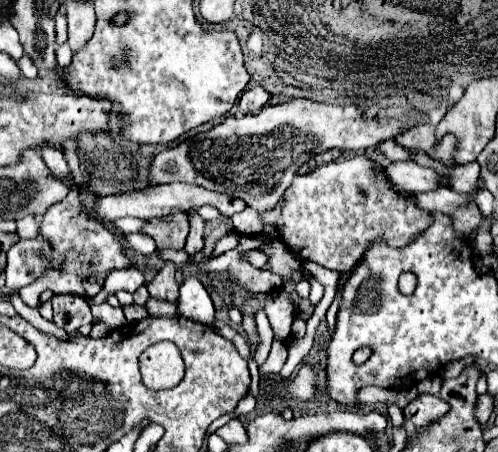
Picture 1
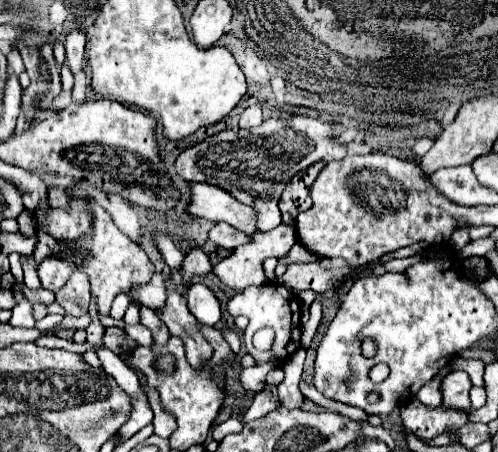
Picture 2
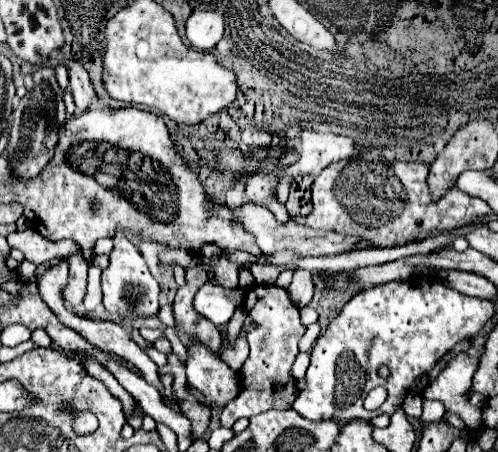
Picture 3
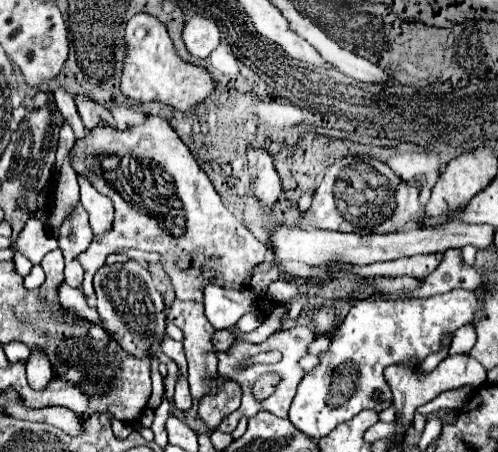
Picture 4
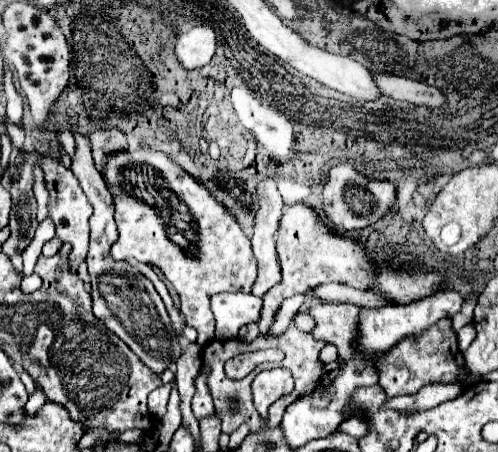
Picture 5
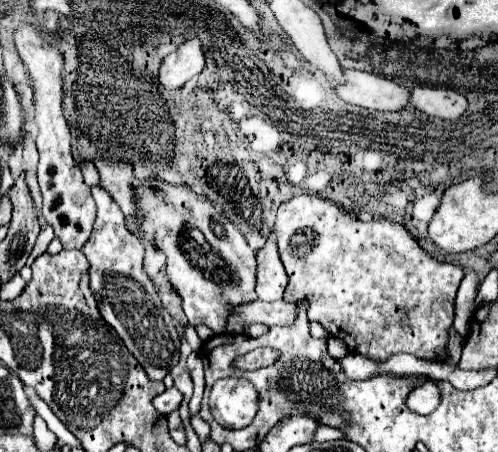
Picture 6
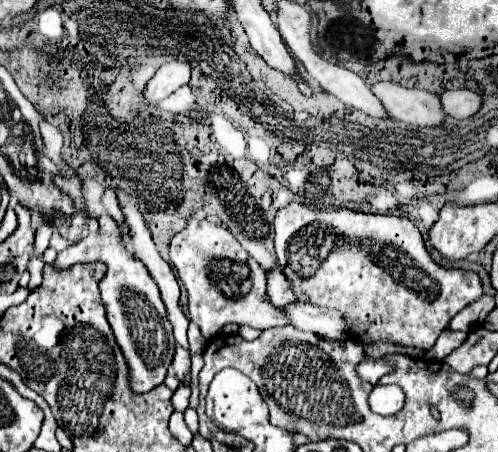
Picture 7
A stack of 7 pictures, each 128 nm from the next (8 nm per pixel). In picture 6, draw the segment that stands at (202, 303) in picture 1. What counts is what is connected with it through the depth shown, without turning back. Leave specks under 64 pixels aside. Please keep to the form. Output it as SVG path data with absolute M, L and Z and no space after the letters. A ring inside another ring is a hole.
M254 300L248 304L232 306L228 310L224 334L242 334L246 326L256 322L266 326L290 324L294 320L294 310L296 310L296 304L284 304L282 300L276 300L276 302Z

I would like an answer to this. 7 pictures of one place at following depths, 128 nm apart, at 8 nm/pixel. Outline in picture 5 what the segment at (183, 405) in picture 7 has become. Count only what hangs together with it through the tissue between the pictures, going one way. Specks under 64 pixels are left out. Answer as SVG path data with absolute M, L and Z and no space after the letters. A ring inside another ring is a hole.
M162 384L162 388L156 388L156 390L150 392L150 396L148 396L148 410L156 418L162 418L162 414L166 412L168 396L170 396L170 384Z

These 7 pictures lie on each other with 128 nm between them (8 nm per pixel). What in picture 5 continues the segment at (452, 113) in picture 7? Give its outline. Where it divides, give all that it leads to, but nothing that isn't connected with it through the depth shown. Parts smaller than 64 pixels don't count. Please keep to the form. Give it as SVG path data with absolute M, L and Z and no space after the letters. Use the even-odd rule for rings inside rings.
M372 72L372 78L376 80L376 86L382 90L382 94L392 96L394 100L404 100L415 106L431 108L441 107L446 103L444 94L438 88L426 86L412 78L384 72Z

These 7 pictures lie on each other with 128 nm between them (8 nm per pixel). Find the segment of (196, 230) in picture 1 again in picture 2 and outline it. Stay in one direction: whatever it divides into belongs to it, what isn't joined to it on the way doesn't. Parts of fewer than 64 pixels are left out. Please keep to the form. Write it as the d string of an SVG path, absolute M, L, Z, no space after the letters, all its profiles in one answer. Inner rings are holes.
M190 246L190 252L184 258L184 268L186 268L186 276L200 276L200 274L208 274L210 272L210 258L208 254L204 254L198 246Z

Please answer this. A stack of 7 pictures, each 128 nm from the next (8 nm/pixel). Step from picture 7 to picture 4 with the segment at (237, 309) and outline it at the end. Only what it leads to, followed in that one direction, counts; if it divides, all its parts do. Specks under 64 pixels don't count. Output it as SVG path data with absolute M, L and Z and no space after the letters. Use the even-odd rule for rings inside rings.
M148 116L142 124L126 130L98 124L88 130L84 140L76 140L72 148L72 168L78 176L88 178L100 194L106 194L116 210L112 228L104 232L104 236L94 236L86 255L77 258L84 270L82 292L90 304L96 298L92 278L106 256L116 250L138 248L160 252L164 256L162 266L172 278L176 296L180 300L200 302L202 290L208 284L236 290L248 288L252 268L266 258L268 246L256 240L224 206L192 152L160 116Z

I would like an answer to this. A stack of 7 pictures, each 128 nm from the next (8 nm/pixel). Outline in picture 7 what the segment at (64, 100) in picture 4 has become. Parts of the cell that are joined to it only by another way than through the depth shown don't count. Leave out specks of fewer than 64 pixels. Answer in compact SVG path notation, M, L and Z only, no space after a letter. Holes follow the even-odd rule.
M102 214L98 216L98 224L100 224L98 232L88 234L78 244L58 252L54 267L62 270L76 263L87 263L88 260L100 260L108 266L104 280L100 280L98 284L102 302L106 306L106 316L114 330L116 342L122 348L126 362L130 366L132 390L148 392L164 382L168 366L172 364L176 350L172 324L166 318L166 308L154 278L148 274L148 268L126 248L118 222L110 214Z

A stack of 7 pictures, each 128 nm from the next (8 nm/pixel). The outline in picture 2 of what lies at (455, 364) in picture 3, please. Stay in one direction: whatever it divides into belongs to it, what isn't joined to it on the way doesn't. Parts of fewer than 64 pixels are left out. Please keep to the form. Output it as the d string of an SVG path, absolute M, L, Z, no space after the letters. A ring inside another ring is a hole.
M458 370L458 372L450 372L444 382L442 382L442 394L444 394L444 404L446 406L454 406L458 410L470 410L470 392L472 384L466 372Z

